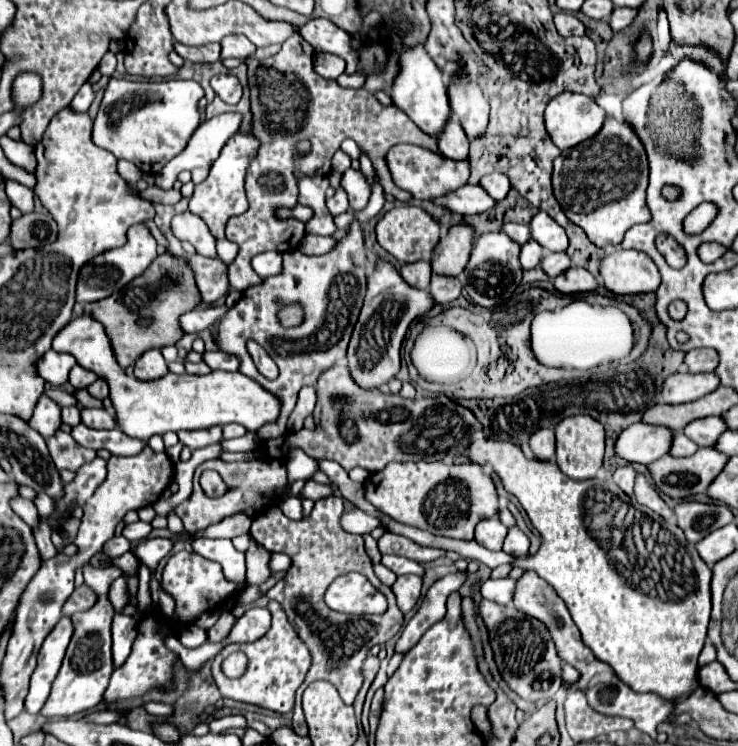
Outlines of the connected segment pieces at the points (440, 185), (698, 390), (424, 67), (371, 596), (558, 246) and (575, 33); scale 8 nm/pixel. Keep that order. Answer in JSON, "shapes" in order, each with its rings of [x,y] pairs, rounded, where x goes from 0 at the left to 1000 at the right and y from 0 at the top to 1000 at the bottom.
{"shapes":[[[[568,194],[530,197],[522,213],[524,213],[524,224],[530,229],[533,245],[541,253],[554,256],[562,267],[584,267],[584,264],[592,264],[595,259],[608,256],[608,253],[619,253],[619,251],[625,251],[625,248],[630,248],[636,243],[636,229],[638,229],[636,213],[614,216],[614,213],[598,210],[595,205],[573,200]]],[[[915,500],[898,511],[896,532],[898,540],[934,540],[955,532],[974,516],[974,505],[966,500],[936,503],[936,500]]],[[[573,58],[546,63],[541,68],[541,98],[533,109],[527,127],[530,127],[533,138],[543,149],[549,149],[557,157],[557,162],[565,170],[570,170],[579,181],[592,181],[595,173],[600,173],[606,157],[611,154],[606,119],[603,119],[603,111],[600,111],[600,98],[589,87],[589,82],[579,74]]],[[[470,768],[454,776],[440,795],[440,808],[451,819],[478,824],[514,824],[524,819],[522,798],[489,768]]],[[[728,286],[722,294],[720,294],[720,320],[728,323],[736,334],[744,334],[744,336],[766,336],[771,323],[768,323],[768,315],[766,310],[741,288],[741,286]]],[[[755,17],[749,28],[752,28],[752,39],[760,50],[787,50],[787,47],[793,47],[790,31],[774,17]]]]}

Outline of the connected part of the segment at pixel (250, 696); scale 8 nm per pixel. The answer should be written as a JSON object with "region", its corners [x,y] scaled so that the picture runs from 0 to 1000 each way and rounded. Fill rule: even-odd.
{"region":[[[364,806],[362,816],[367,819],[367,827],[370,827],[364,846],[343,862],[313,862],[313,865],[302,867],[286,889],[286,902],[289,902],[289,910],[297,921],[297,926],[299,926],[299,934],[310,934],[310,937],[318,937],[327,942],[351,945],[356,950],[367,950],[375,956],[389,956],[397,950],[400,926],[411,916],[413,902],[419,899],[421,875],[419,875],[416,865],[405,857],[400,843],[392,838],[389,824],[383,822],[381,811],[375,806]],[[316,873],[329,873],[335,878],[335,899],[321,910],[310,910],[299,899],[299,886]]]}

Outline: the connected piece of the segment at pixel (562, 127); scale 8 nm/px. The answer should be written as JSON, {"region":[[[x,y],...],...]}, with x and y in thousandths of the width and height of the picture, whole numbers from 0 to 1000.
{"region":[[[766,122],[749,130],[738,146],[738,173],[757,200],[779,197],[804,184],[822,151],[795,127]]]}

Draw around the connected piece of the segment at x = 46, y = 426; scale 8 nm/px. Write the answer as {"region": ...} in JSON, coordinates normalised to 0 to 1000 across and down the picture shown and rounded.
{"region":[[[56,532],[45,548],[42,562],[37,564],[39,572],[45,572],[50,580],[56,580],[61,588],[66,588],[83,570],[83,546],[75,543],[66,532]]]}

